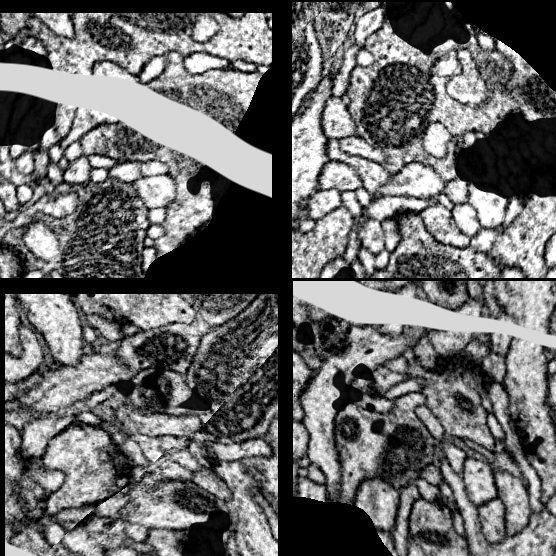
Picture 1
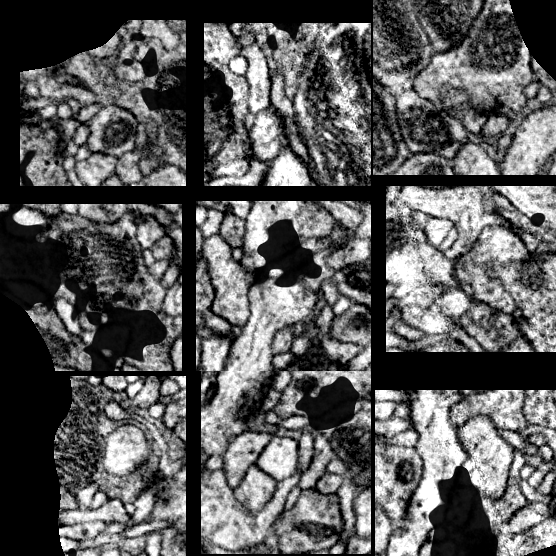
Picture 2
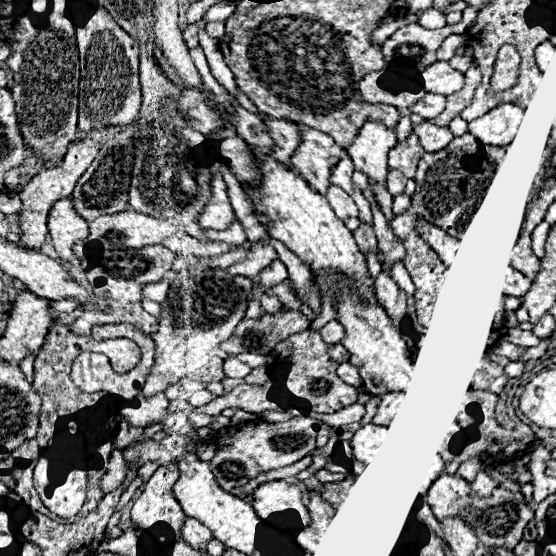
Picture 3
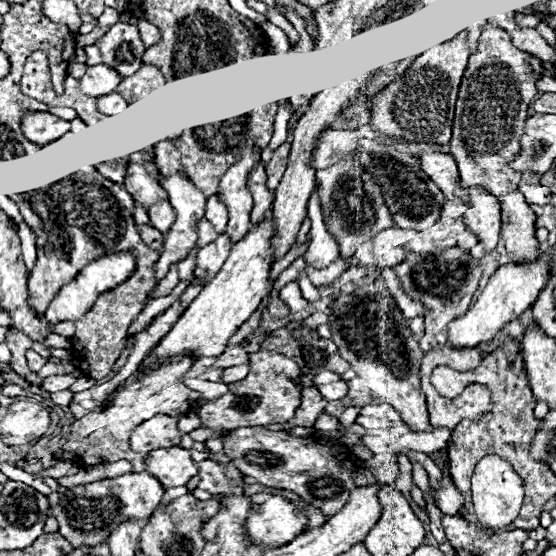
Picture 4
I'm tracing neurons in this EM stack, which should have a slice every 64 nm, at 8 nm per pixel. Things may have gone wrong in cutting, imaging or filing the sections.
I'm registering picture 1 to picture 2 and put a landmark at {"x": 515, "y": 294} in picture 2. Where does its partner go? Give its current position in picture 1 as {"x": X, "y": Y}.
{"x": 49, "y": 493}

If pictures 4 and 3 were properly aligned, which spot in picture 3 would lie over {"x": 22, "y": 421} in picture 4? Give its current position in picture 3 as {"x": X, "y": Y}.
{"x": 549, "y": 399}

